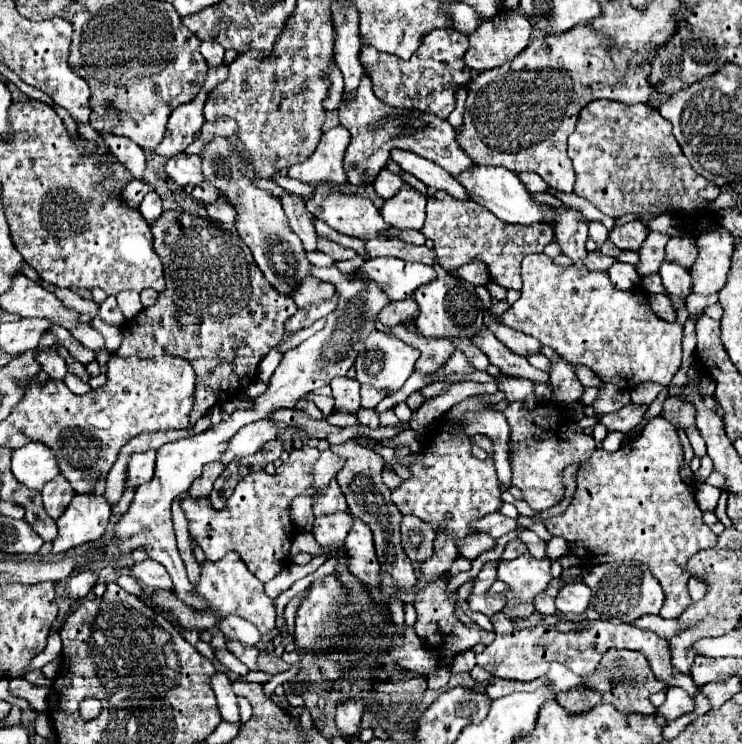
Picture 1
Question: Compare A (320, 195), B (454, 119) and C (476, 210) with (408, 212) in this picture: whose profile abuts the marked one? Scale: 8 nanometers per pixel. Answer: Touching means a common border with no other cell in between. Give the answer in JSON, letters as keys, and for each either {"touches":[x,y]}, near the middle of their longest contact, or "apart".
{"A":{"touches":[384,220]},"B":"apart","C":{"touches":[424,213]}}

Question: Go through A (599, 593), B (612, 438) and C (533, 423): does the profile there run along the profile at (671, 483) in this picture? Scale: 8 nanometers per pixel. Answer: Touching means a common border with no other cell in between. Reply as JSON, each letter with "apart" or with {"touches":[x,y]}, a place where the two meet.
{"A":{"touches":[647,568]},"B":{"touches":[615,450]},"C":{"touches":[587,460]}}

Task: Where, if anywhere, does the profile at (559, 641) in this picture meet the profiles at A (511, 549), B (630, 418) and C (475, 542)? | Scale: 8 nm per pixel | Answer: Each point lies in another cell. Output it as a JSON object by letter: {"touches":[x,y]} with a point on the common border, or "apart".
{"A":"apart","B":"apart","C":"apart"}

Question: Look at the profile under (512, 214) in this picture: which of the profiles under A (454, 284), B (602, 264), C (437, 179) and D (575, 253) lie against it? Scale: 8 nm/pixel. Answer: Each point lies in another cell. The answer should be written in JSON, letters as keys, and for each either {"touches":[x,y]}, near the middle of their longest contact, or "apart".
{"A":"apart","B":"apart","C":{"touches":[463,186]},"D":{"touches":[557,215]}}

